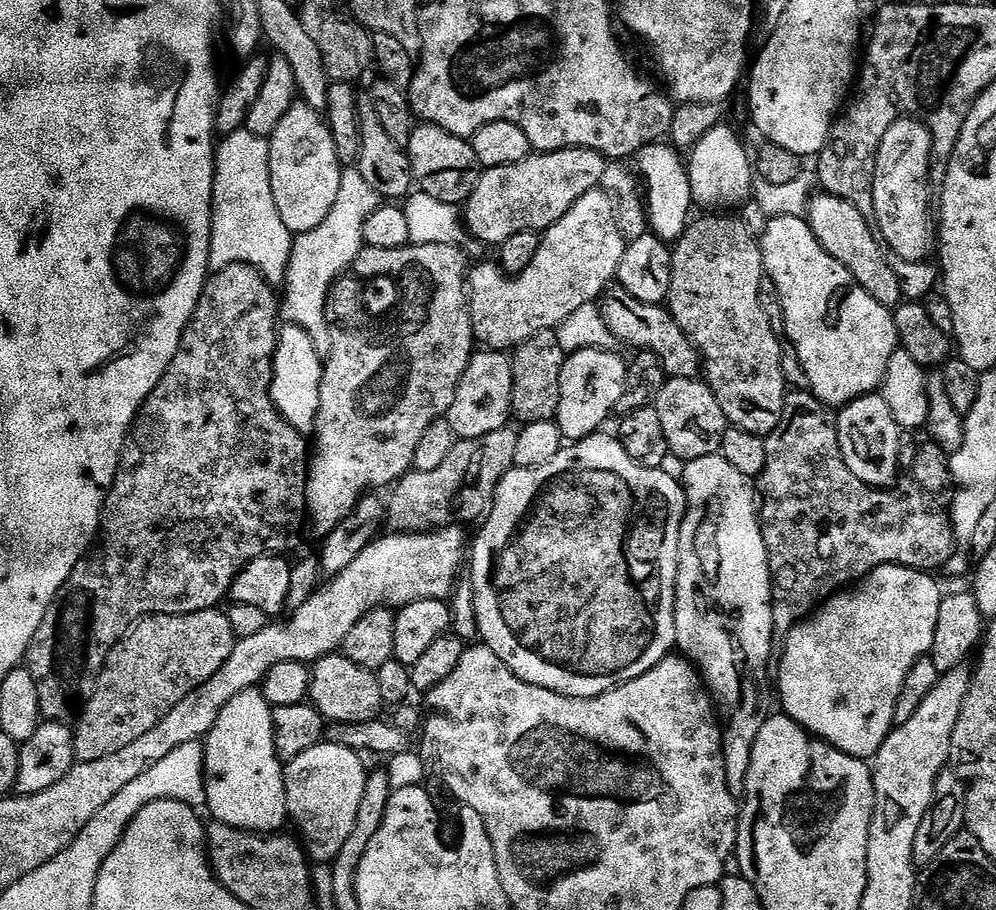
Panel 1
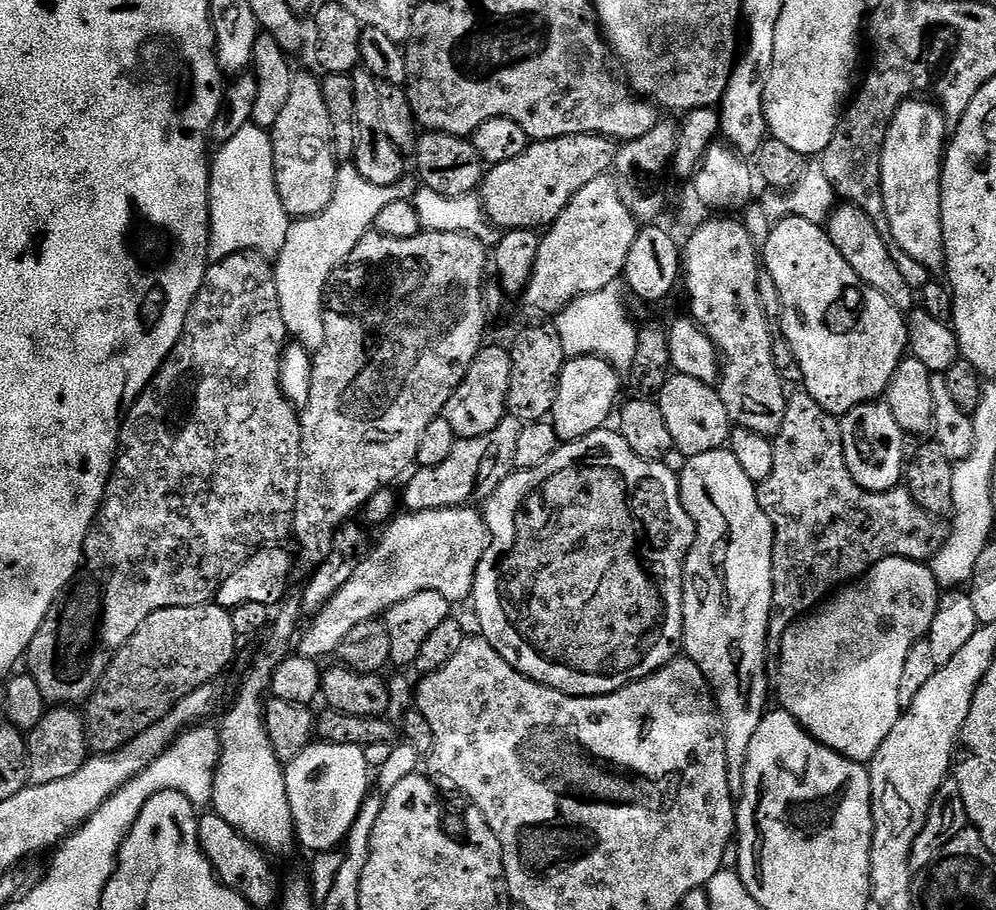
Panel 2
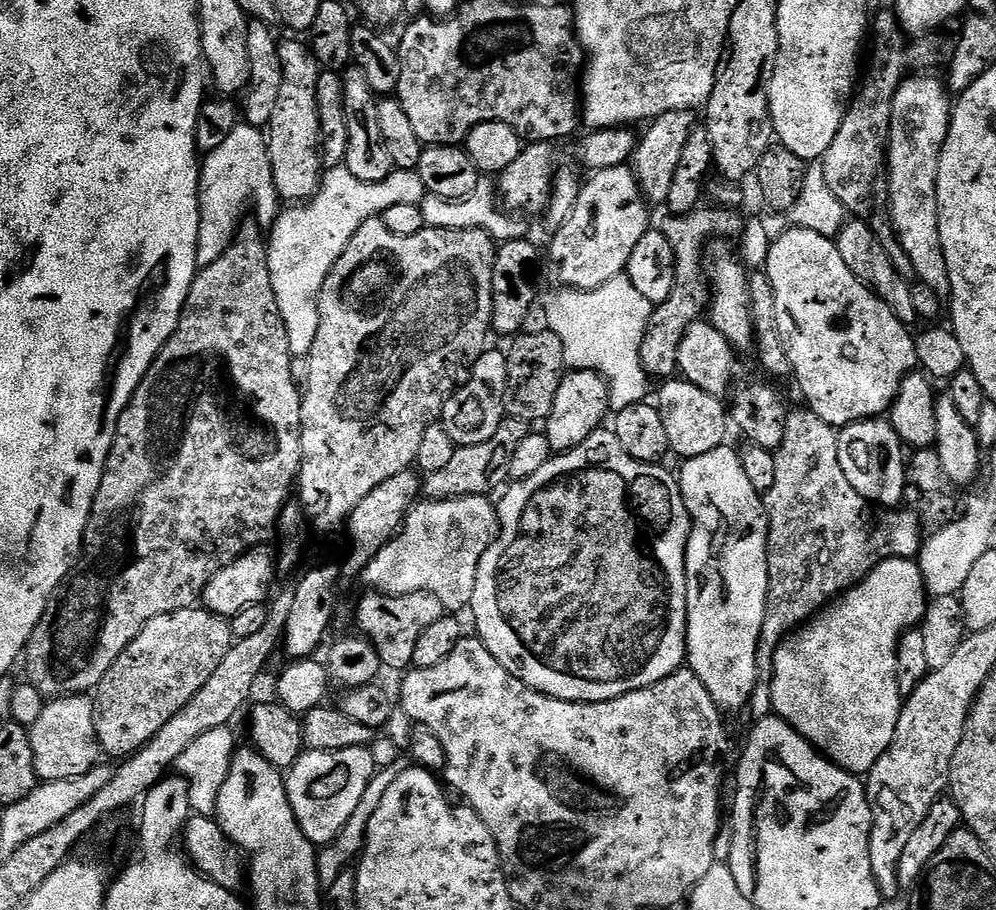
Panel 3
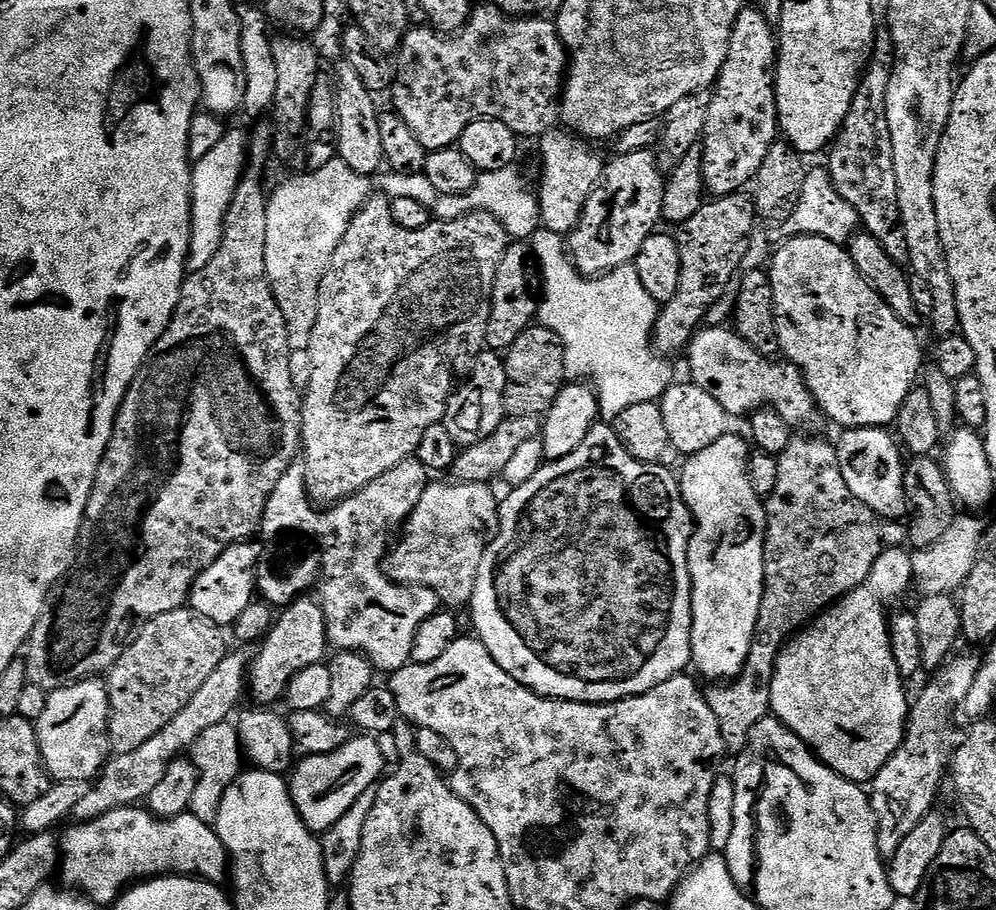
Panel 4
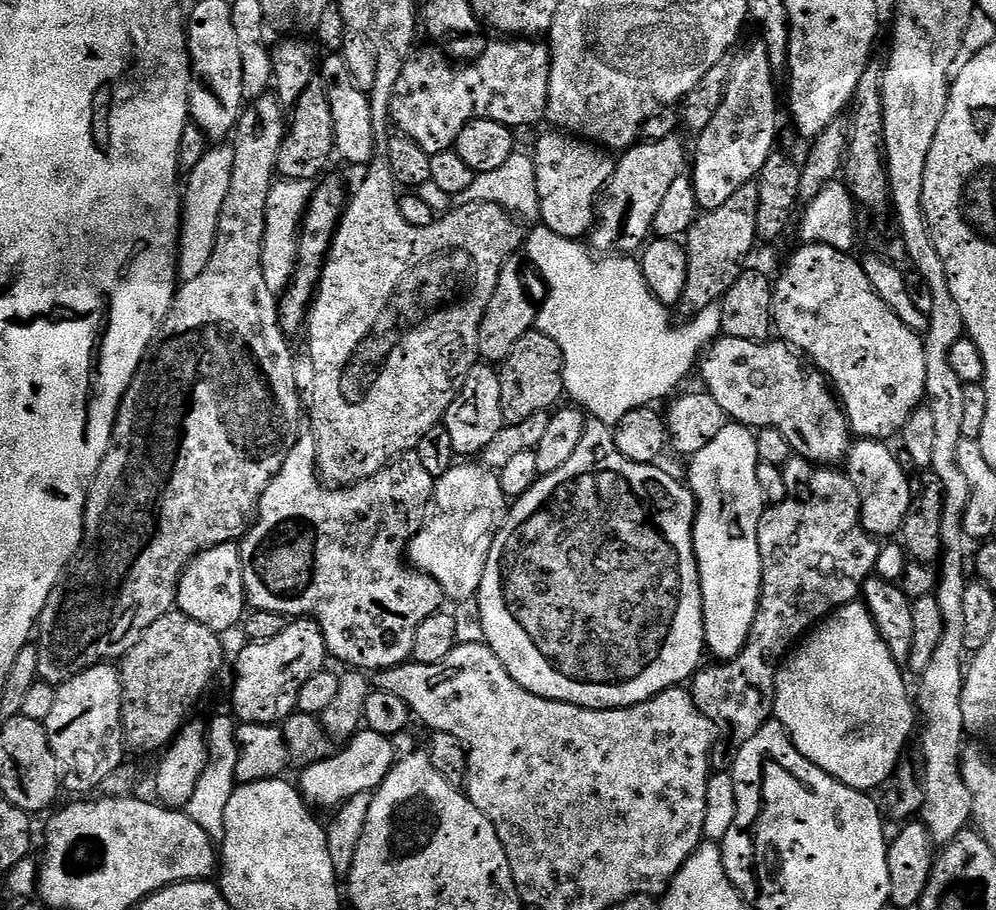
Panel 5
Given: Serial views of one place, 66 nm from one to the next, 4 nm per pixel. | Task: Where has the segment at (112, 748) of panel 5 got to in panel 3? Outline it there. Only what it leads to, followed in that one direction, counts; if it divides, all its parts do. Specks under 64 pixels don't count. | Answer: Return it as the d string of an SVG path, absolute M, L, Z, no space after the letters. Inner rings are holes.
M91 695L49 699L38 722L30 725L30 735L34 750L34 770L41 781L78 778L101 763L102 753L96 737L96 706Z

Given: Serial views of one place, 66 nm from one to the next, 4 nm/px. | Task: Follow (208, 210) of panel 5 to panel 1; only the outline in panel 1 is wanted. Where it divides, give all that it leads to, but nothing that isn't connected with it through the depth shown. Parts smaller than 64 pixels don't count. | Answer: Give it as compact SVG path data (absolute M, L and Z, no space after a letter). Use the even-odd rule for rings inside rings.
M247 128L223 137L217 145L208 267L212 272L220 272L231 264L250 264L268 279L269 284L280 286L285 283L294 235L286 223L282 222L278 206L275 205L274 191L271 189L269 148L269 141L265 137L258 136Z

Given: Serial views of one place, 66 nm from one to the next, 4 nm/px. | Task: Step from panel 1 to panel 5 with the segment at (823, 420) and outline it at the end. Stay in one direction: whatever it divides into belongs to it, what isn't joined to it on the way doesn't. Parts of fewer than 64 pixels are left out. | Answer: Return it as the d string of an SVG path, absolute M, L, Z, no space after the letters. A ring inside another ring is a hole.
M793 458L782 469L787 499L773 503L760 519L760 557L764 573L760 587L760 610L748 635L748 645L732 660L712 662L709 668L701 667L690 681L690 691L698 710L712 719L723 743L725 740L731 746L745 744L758 734L761 726L773 719L776 677L781 671L782 661L793 645L825 616L861 599L862 585L876 572L882 547L881 541L864 529L860 518L860 491L843 471L805 458Z

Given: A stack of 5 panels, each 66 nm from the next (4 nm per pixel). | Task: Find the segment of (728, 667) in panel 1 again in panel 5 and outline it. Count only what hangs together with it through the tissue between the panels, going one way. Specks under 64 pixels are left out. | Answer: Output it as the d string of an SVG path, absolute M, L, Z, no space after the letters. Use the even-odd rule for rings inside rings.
M735 422L725 423L722 430L718 430L714 442L709 442L707 446L702 446L698 454L691 457L688 468L687 487L692 489L692 495L696 497L696 523L692 526L692 545L696 551L696 565L700 575L700 589L702 590L702 610L704 611L704 643L707 651L712 652L717 661L732 660L738 655L745 646L748 645L748 635L756 621L756 613L760 610L760 587L762 586L762 558L760 557L760 519L766 511L766 497L762 489L759 488L758 468L760 466L760 455L758 454L758 442L756 432L751 428L745 428L743 424Z

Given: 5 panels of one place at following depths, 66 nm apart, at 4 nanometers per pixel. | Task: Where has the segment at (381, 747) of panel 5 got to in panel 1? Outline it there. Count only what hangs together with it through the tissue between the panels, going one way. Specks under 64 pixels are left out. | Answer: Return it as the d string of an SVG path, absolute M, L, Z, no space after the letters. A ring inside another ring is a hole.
M327 742L316 744L287 763L284 785L289 819L298 826L313 863L332 863L350 838L367 773L356 752Z

